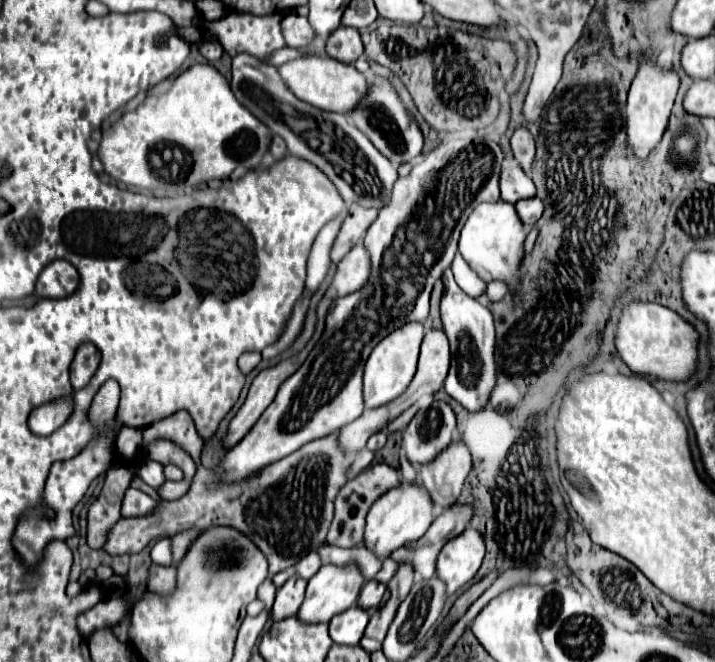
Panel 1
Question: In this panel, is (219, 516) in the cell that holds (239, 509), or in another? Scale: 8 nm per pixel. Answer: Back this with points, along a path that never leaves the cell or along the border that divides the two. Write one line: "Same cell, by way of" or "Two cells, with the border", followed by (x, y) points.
Same cell, by way of (227, 510)

